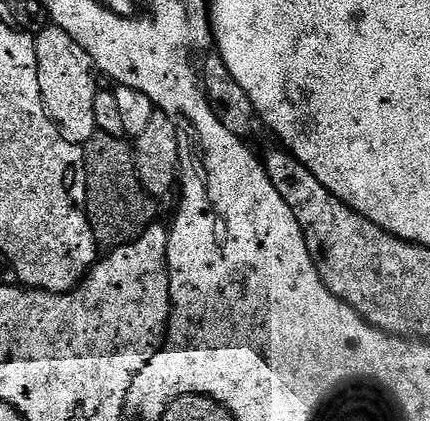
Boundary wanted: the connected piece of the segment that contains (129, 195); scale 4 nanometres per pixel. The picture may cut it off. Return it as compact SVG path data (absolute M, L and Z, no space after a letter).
M97 134L82 145L87 175L87 221L93 230L96 245L114 250L132 244L145 229L156 223L156 197L143 189L135 169L132 145L117 136Z

